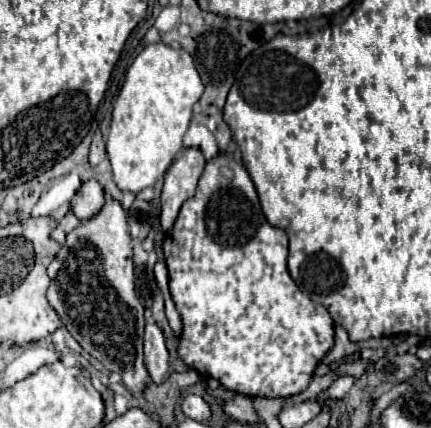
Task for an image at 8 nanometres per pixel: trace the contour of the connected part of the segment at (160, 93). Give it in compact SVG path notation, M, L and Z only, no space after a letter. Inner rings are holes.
M157 42L145 46L127 70L125 84L113 106L113 120L107 138L107 154L115 184L121 190L139 192L153 186L181 150L183 136L191 124L193 106L203 96L205 86L199 78L191 54Z

